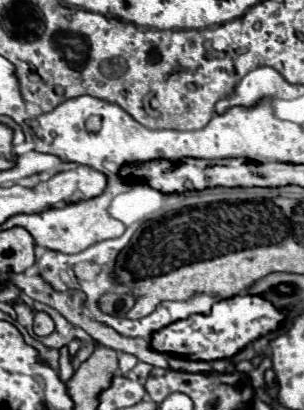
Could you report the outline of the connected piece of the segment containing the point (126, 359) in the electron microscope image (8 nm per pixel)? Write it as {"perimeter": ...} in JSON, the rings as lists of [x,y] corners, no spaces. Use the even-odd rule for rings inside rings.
{"perimeter":[[[122,353],[122,355],[120,355],[120,375],[122,375],[122,377],[128,377],[136,363],[138,363],[138,359],[136,359],[136,357]]]}

